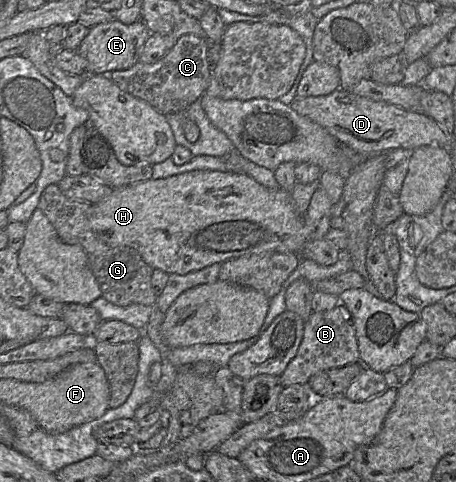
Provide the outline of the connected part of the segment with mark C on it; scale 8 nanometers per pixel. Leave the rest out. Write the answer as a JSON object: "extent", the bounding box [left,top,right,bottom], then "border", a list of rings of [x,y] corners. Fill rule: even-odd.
{"extent":[109,34,210,115],"border":[[[185,34],[157,62],[138,61],[128,69],[111,72],[109,77],[122,90],[145,100],[164,115],[185,110],[205,93],[210,84],[208,42],[194,34]]]}

